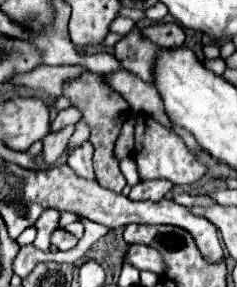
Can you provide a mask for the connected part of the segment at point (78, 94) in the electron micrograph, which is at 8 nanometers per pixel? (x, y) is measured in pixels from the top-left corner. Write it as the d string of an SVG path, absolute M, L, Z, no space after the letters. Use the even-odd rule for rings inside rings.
M84 71L80 73L80 77L72 79L72 81L66 81L66 87L62 91L62 95L72 103L72 105L80 105L80 113L82 113L82 119L88 123L90 127L89 141L95 149L94 155L94 171L96 171L96 181L114 191L114 193L122 193L124 185L126 185L126 179L124 175L120 173L120 167L118 167L118 161L114 159L114 143L116 143L116 137L120 133L120 127L122 123L128 119L128 103L126 99L114 91L100 73L92 73L92 71Z

